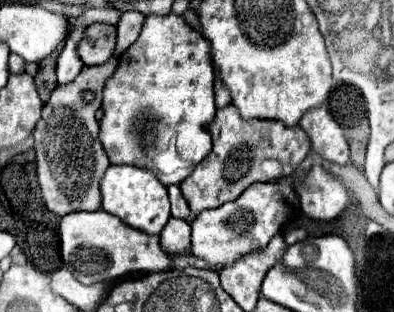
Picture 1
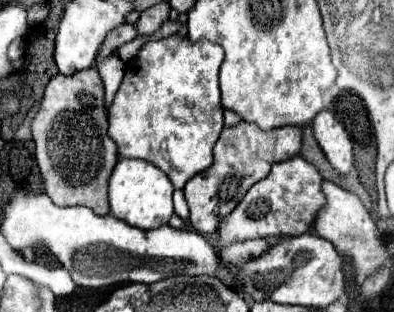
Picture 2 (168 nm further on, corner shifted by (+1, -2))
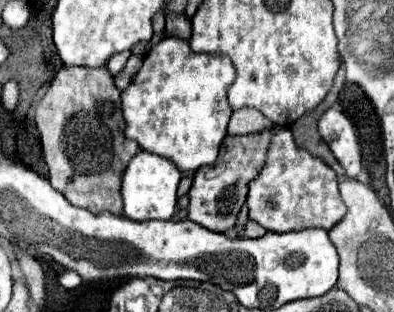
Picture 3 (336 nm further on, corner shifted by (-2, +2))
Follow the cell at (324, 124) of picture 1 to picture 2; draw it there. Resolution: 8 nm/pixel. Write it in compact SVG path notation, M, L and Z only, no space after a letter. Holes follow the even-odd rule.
M323 110L313 120L313 132L331 166L341 174L349 174L353 168L353 142L343 124Z

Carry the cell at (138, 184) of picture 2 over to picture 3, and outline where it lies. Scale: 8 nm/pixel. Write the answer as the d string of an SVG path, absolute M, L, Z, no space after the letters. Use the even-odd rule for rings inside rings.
M140 150L124 170L122 176L122 200L124 216L130 220L170 220L176 208L176 190L182 174L178 168L162 156Z

